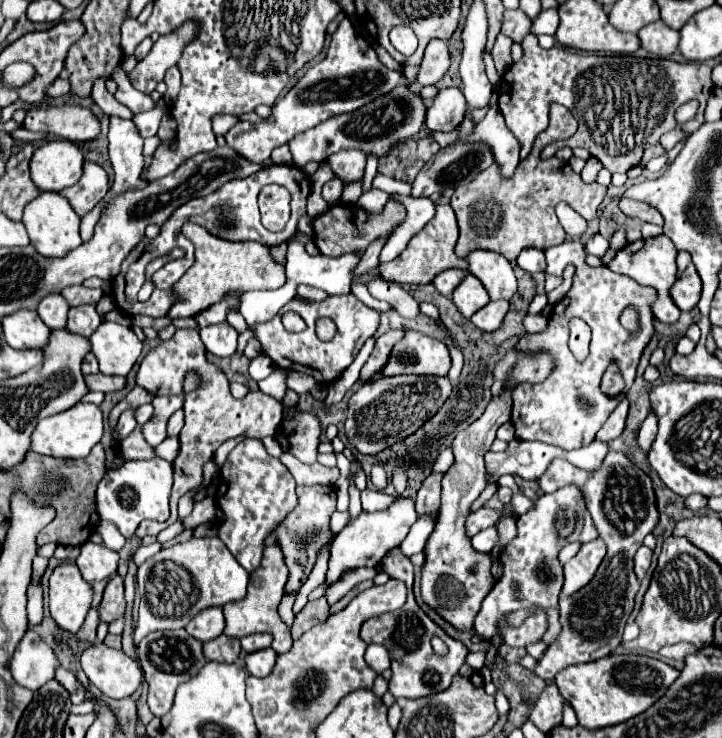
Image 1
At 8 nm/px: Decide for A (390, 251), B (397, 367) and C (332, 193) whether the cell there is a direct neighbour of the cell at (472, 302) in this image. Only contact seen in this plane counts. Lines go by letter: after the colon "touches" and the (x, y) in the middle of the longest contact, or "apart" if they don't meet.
A: apart
B: apart
C: apart

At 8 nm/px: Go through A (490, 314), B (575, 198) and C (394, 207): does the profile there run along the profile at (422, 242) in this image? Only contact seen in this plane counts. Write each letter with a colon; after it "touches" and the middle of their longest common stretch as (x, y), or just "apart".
A: apart
B: touches (458, 233)
C: apart

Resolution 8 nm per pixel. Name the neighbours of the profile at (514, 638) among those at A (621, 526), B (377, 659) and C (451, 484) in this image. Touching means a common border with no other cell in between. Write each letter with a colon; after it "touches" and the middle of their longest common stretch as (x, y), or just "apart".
A: touches (584, 502)
B: apart
C: touches (481, 603)

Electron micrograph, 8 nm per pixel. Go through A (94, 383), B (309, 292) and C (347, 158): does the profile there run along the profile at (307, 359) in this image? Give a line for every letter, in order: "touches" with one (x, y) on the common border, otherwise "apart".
A: apart
B: touches (316, 301)
C: apart

